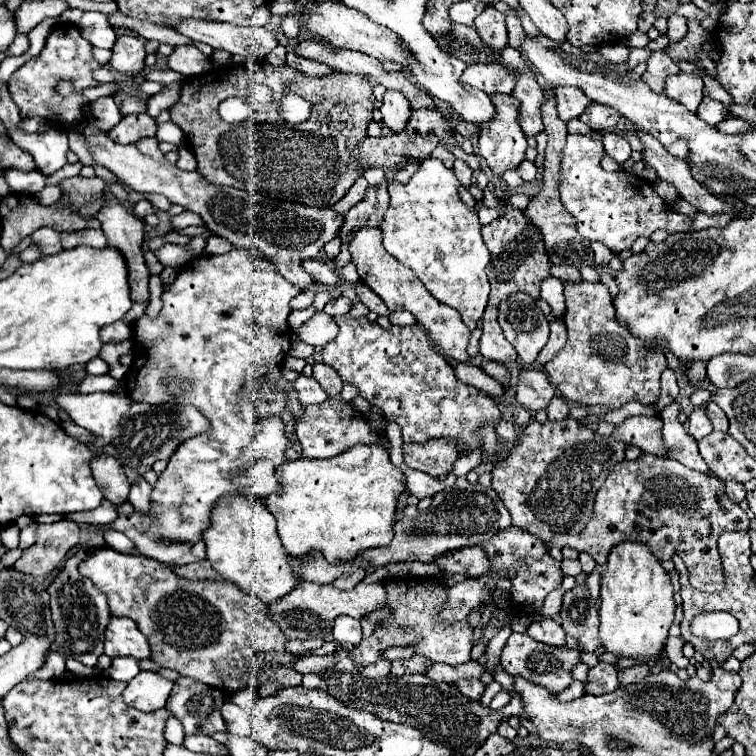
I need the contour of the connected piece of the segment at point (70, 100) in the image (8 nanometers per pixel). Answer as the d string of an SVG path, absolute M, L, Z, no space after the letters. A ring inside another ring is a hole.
M62 24L48 36L42 54L38 54L30 62L26 62L20 70L16 70L10 76L8 88L10 88L12 100L18 106L22 118L40 116L40 118L48 118L54 124L58 124L58 120L62 118L62 124L80 124L86 118L84 114L86 114L86 106L88 106L82 98L82 92L84 92L84 88L98 84L92 78L92 72L96 68L100 68L100 64L92 56L92 44L82 38L82 34L76 26ZM62 80L72 82L74 90L78 90L78 92L72 92L66 98L60 96L56 90L56 84Z

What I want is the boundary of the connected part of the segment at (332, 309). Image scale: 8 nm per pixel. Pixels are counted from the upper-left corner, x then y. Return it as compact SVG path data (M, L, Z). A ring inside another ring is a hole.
M340 296L340 298L330 300L330 302L324 306L324 312L330 314L330 316L340 316L340 314L348 314L350 308L352 308L352 302L350 302L348 298Z

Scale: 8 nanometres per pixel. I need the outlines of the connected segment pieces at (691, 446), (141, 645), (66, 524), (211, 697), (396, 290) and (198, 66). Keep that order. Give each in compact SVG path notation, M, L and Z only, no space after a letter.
M670 402L660 412L660 418L664 422L664 444L670 450L668 456L682 462L684 466L692 470L708 470L706 462L702 460L696 440L684 430L684 426L678 422L678 402Z
M110 616L104 646L110 658L132 656L136 660L144 660L150 656L148 640L136 628L136 622L128 616Z
M72 520L38 524L36 542L22 552L14 568L34 576L52 574L62 564L66 554L78 546L78 532L78 524Z
M180 676L174 682L174 690L168 702L168 710L178 716L186 734L214 734L226 732L220 708L224 704L224 692L196 682L194 678Z
M364 226L364 228L360 228L354 234L354 240L348 246L348 250L352 254L352 262L358 268L360 280L364 284L368 284L384 300L384 304L388 306L390 312L394 312L394 310L408 310L410 314L414 314L416 322L428 332L430 342L434 344L434 348L444 358L456 360L456 362L468 362L470 356L466 354L466 346L468 346L468 340L470 340L470 330L462 322L460 314L454 308L434 300L432 294L426 290L426 286L418 280L418 276L408 266L400 264L398 260L394 260L384 250L380 238L382 238L382 232L378 228Z
M176 46L176 50L168 58L168 66L186 78L200 76L212 70L210 60L196 46Z

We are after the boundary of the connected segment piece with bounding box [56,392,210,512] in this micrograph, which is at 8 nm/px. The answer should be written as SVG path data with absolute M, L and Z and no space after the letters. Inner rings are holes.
M112 392L58 394L56 404L64 408L78 426L100 436L106 446L110 444L108 454L114 456L118 462L122 462L122 466L128 466L138 474L138 480L130 488L128 502L142 512L150 508L152 486L144 480L144 474L152 470L152 464L156 460L168 460L182 442L210 430L210 422L192 404L152 406L146 402L134 402L128 394L112 394Z

